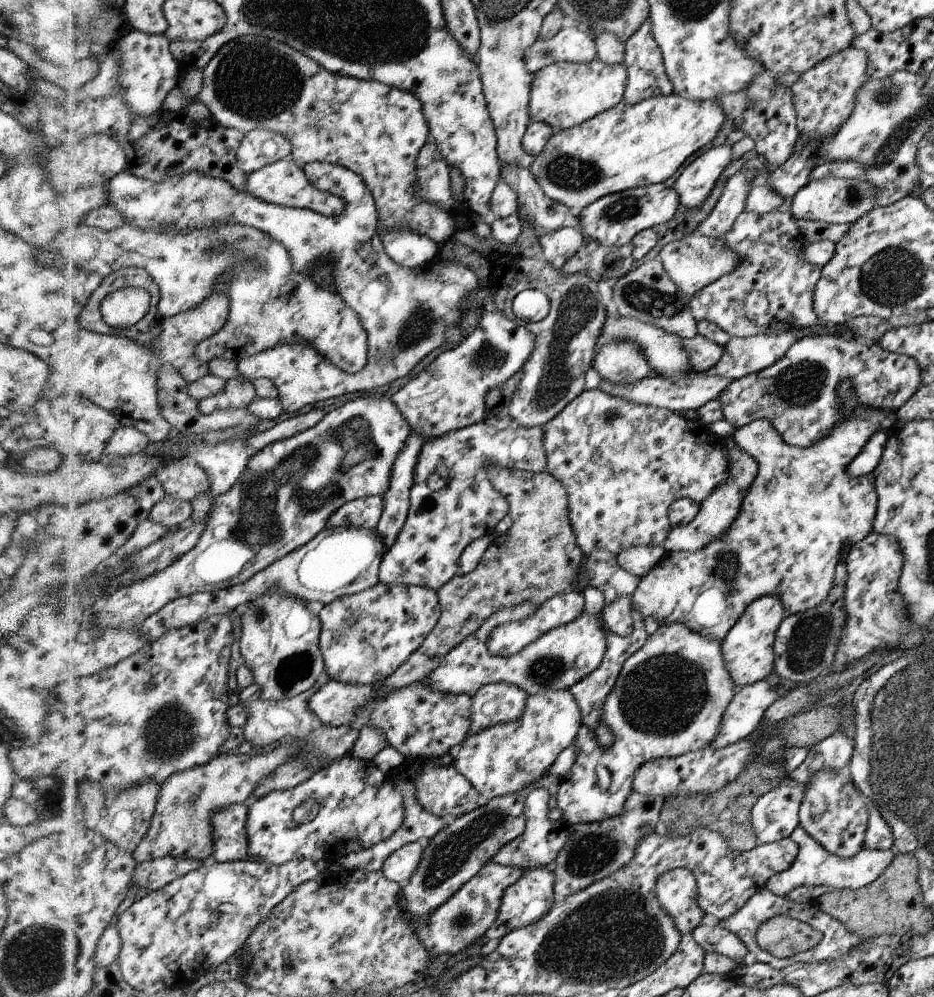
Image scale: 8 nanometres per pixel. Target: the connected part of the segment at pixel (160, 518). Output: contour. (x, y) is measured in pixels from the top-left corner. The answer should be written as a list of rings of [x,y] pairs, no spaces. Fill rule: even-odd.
[[[165,495],[153,508],[150,518],[153,522],[173,528],[180,527],[189,522],[189,516],[193,514],[191,502],[173,498],[173,495]]]

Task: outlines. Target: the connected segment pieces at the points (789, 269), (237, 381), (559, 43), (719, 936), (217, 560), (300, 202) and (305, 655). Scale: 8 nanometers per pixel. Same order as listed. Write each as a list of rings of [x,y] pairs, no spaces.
[[[770,210],[765,214],[757,214],[755,211],[744,211],[739,214],[735,220],[735,224],[733,224],[732,228],[729,229],[728,232],[722,236],[722,238],[724,239],[724,245],[731,249],[731,252],[737,253],[737,256],[741,257],[738,258],[736,267],[733,268],[730,273],[724,274],[723,276],[717,278],[717,280],[710,282],[708,285],[705,285],[703,289],[694,294],[693,297],[690,297],[689,310],[696,322],[707,321],[716,324],[730,337],[737,338],[752,337],[753,335],[760,334],[784,333],[793,329],[799,331],[800,329],[809,329],[810,327],[815,327],[816,325],[820,324],[816,311],[814,310],[813,302],[816,282],[820,278],[820,268],[800,257],[804,244],[807,244],[807,242],[805,242],[799,234],[799,230],[795,225],[795,220],[796,218],[789,211],[781,212],[781,210]]]
[[[246,377],[232,378],[217,396],[209,397],[199,403],[199,412],[210,415],[216,411],[247,409],[257,398],[253,382]]]
[[[566,27],[557,31],[555,36],[536,41],[527,48],[524,67],[529,74],[556,62],[584,63],[596,58],[596,43],[588,32],[578,27]]]
[[[719,923],[714,926],[698,924],[692,930],[692,938],[701,946],[705,953],[717,953],[742,964],[743,956],[748,951],[744,942],[737,938],[729,929]]]
[[[358,397],[325,413],[309,430],[293,438],[268,444],[258,453],[251,454],[247,468],[233,488],[213,498],[210,517],[198,545],[167,570],[113,592],[98,612],[95,627],[141,628],[150,616],[178,598],[198,592],[220,591],[247,582],[280,558],[311,542],[341,504],[361,496],[381,496],[389,490],[392,466],[405,450],[411,433],[408,420],[391,398]]]
[[[292,155],[273,164],[264,166],[248,175],[246,190],[256,197],[265,199],[267,202],[284,207],[295,207],[298,209],[311,210],[325,217],[335,217],[342,211],[344,203],[341,199],[322,192],[313,187],[309,182],[303,167],[300,167]]]
[[[274,591],[253,599],[240,609],[237,653],[252,670],[254,684],[260,686],[260,701],[291,701],[308,691],[323,672],[323,661],[317,646],[319,620],[301,599],[286,597]]]

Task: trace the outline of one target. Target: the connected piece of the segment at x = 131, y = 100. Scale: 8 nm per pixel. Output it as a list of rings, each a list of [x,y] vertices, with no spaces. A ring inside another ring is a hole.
[[[133,30],[118,39],[112,50],[122,62],[120,83],[124,86],[121,98],[127,101],[132,111],[152,120],[162,110],[168,94],[180,84],[181,68],[172,53],[168,35],[150,35],[146,31]]]

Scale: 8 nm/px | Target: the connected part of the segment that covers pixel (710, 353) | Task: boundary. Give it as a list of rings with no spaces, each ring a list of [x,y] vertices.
[[[699,333],[690,339],[680,339],[681,346],[688,355],[688,368],[691,374],[703,373],[712,368],[720,360],[723,348],[717,343],[703,338]]]

